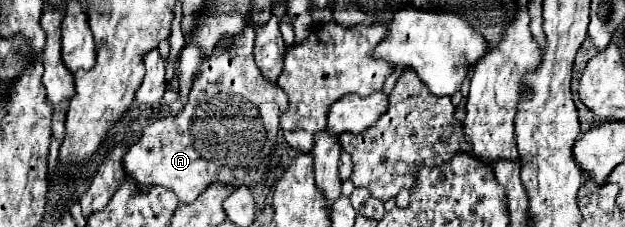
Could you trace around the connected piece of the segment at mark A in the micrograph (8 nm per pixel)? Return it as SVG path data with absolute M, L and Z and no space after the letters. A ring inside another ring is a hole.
M247 21L231 47L217 45L213 55L203 59L189 103L179 113L145 127L141 139L127 149L125 175L137 181L139 191L165 187L177 195L179 203L193 203L213 181L251 187L269 173L269 153L275 147L279 115L287 109L287 95L261 75L253 59L253 41L255 29Z

